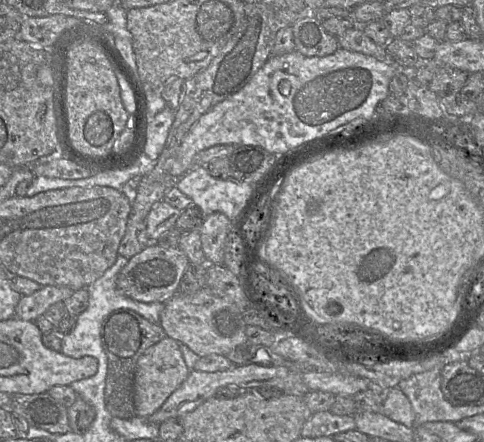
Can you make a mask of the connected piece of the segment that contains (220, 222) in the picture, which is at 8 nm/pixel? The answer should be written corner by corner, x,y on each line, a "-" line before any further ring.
214,212
204,218
199,232
208,264
223,264
224,243
231,230
231,220
223,213

